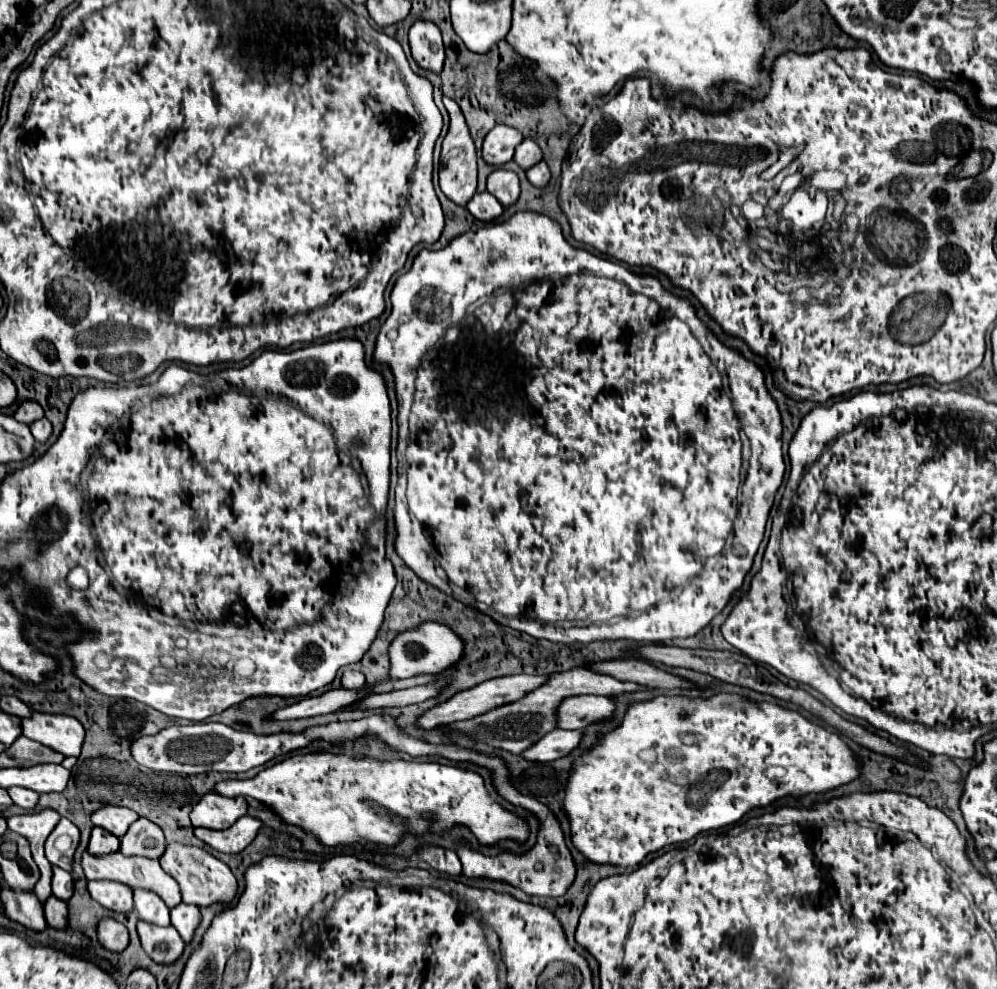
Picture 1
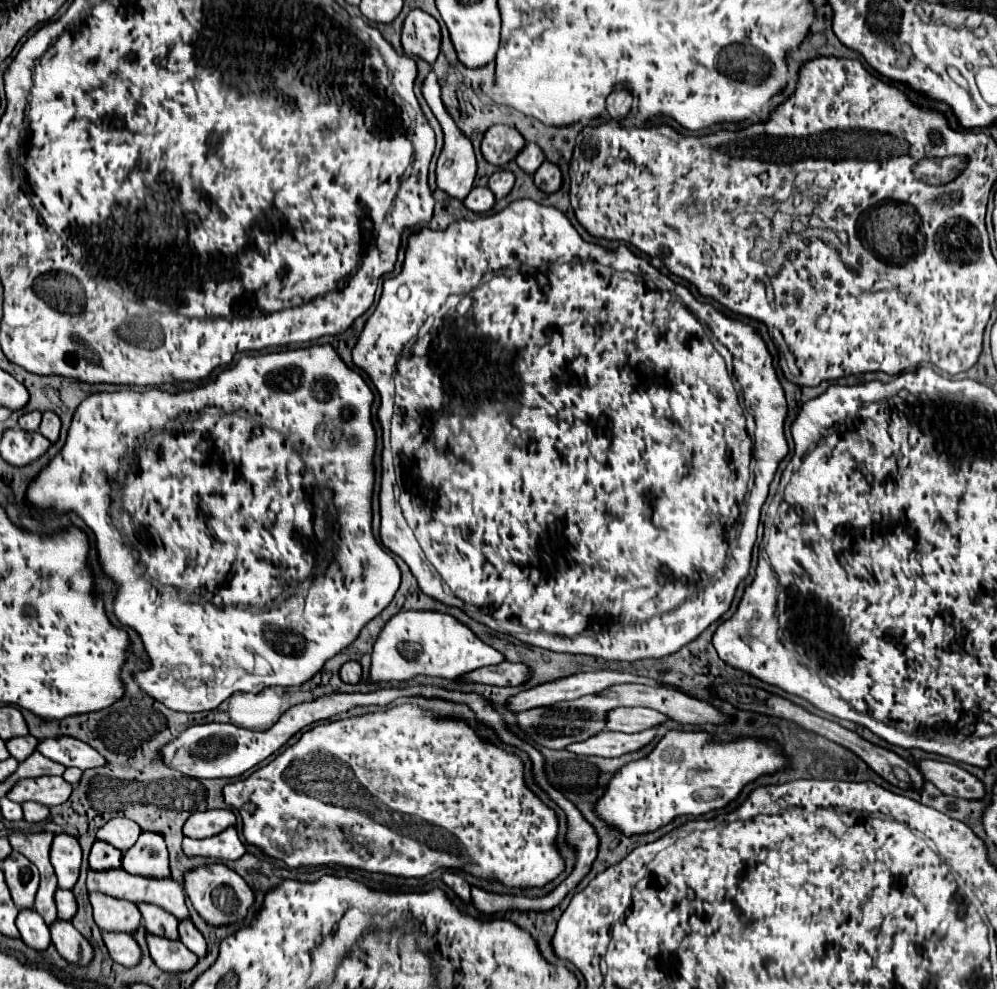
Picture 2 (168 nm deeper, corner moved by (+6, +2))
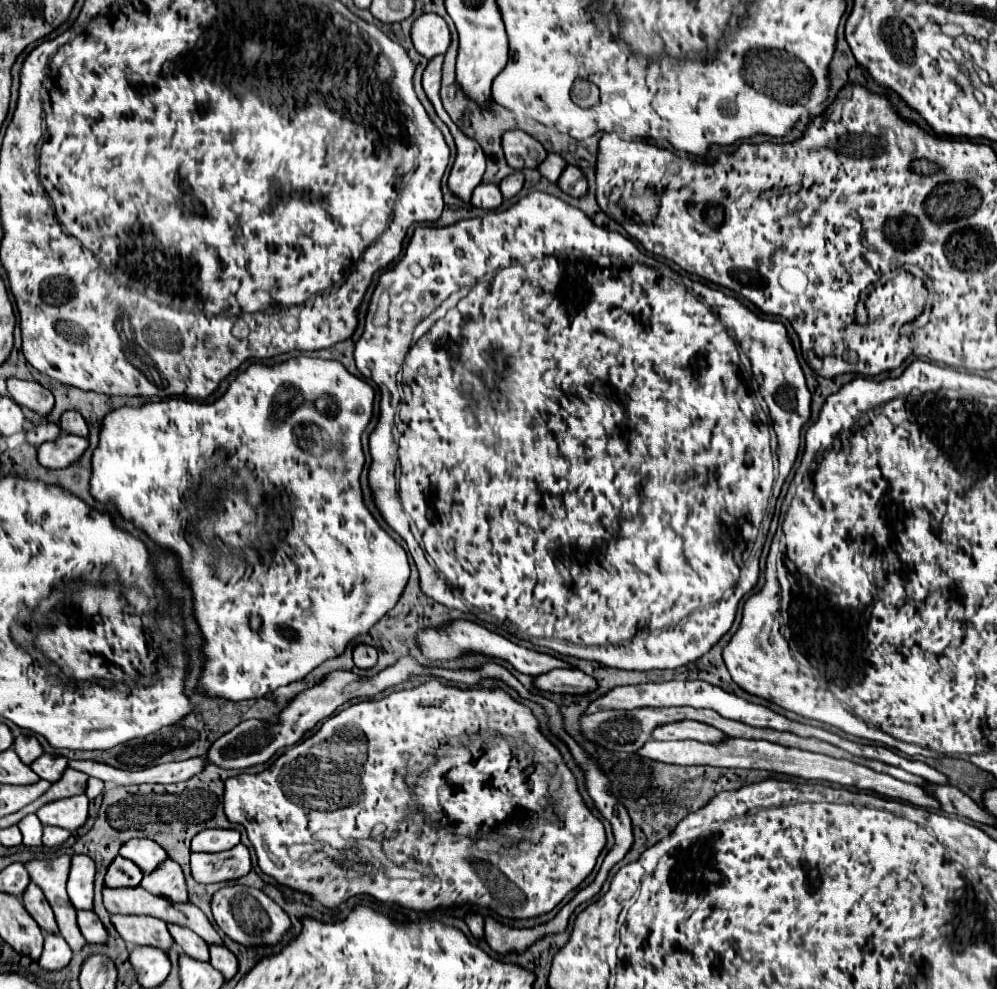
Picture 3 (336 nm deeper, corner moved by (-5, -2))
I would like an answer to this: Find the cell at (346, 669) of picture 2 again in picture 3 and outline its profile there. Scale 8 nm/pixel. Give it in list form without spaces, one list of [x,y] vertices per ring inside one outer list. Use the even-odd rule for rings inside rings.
[[[358,645],[354,649],[354,663],[362,671],[372,669],[376,665],[376,649],[370,645]]]

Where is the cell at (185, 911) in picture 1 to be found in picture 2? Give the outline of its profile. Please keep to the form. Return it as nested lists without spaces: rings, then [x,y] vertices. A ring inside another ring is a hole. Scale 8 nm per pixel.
[[[191,921],[179,923],[179,935],[181,935],[181,941],[183,941],[195,955],[199,955],[201,959],[207,955],[207,943],[205,943],[203,935],[197,931],[197,927],[195,927]]]

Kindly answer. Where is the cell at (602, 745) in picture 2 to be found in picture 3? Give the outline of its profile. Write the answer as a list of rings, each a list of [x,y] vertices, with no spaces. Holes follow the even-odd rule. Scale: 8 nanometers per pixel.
[[[724,737],[720,743],[712,743],[712,745],[710,743],[692,743],[688,739],[684,739],[684,741],[650,741],[638,749],[638,755],[642,759],[652,759],[652,761],[662,761],[662,763],[678,763],[678,765],[766,769],[766,771],[796,775],[796,777],[802,777],[808,781],[830,781],[830,783],[840,783],[844,787],[866,789],[866,791],[886,795],[890,799],[904,799],[904,801],[910,801],[920,807],[936,807],[938,809],[936,799],[932,799],[924,789],[920,789],[912,783],[892,779],[890,775],[872,771],[870,767],[862,767],[860,763],[852,763],[846,759],[836,759],[836,757],[820,755],[820,753],[812,753],[812,751],[792,749],[792,747],[784,747],[784,745],[770,743],[770,741],[750,741],[750,739],[738,739],[738,737]]]

